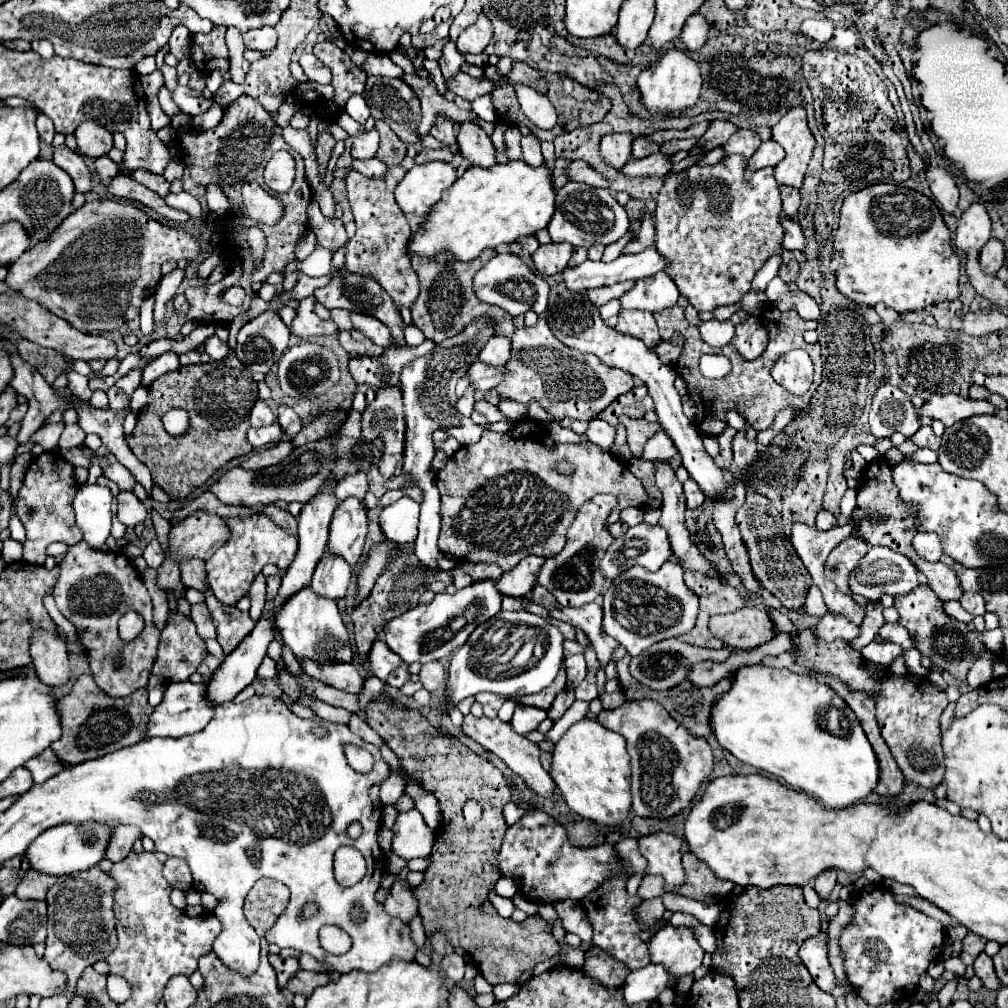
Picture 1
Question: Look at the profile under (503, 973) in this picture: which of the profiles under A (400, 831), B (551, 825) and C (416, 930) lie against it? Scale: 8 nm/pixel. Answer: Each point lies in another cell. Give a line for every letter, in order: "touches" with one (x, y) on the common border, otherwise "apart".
A: touches (433, 842)
B: touches (498, 851)
C: touches (423, 927)

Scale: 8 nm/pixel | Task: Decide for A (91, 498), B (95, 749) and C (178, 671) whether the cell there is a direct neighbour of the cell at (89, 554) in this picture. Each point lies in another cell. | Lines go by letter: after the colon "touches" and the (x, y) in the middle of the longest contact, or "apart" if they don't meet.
A: touches (89, 546)
B: touches (113, 695)
C: touches (156, 653)

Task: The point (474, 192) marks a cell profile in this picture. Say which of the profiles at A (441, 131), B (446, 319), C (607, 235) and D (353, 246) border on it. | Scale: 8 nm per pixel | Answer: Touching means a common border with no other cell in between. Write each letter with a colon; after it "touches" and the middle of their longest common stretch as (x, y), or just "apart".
A: apart
B: touches (470, 259)
C: touches (553, 210)
D: touches (406, 245)

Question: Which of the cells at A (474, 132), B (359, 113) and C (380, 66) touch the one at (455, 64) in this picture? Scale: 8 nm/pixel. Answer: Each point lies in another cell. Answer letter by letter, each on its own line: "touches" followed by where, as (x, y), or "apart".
A: apart
B: apart
C: apart

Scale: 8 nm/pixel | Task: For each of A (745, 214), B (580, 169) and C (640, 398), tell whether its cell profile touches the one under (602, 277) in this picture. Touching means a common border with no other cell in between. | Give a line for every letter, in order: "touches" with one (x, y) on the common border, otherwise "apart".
A: touches (661, 257)
B: apart
C: apart

